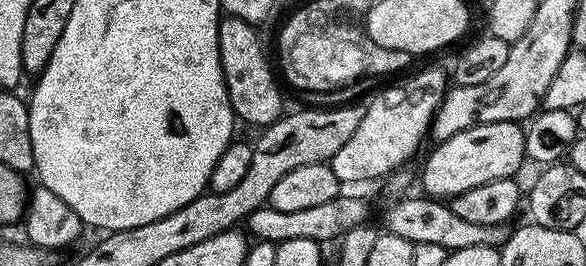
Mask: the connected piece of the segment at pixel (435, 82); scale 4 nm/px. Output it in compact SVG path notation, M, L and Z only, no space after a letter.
M421 70L418 74L413 74L410 78L379 91L370 102L367 102L363 120L359 120L359 128L355 128L351 140L347 140L347 144L343 144L343 148L339 148L339 152L335 152L331 160L338 183L373 182L376 178L385 180L390 174L400 171L404 167L401 165L424 144L425 138L427 142L430 137L433 117L441 101L445 99L447 89L445 78L447 82L446 71L444 74L441 70Z

